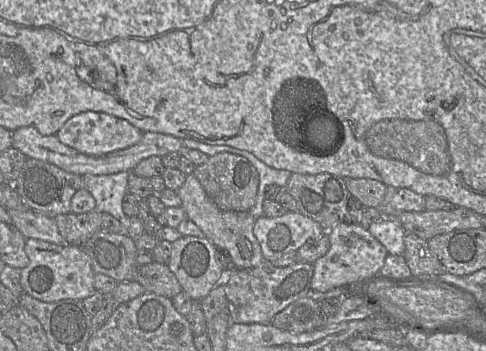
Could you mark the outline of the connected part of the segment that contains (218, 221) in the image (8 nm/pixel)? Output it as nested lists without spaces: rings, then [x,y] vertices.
[[[190,174],[183,185],[177,190],[182,200],[182,209],[193,221],[204,236],[218,249],[228,251],[236,269],[250,269],[263,261],[261,247],[254,235],[255,218],[248,212],[222,211],[208,196],[199,180]]]

